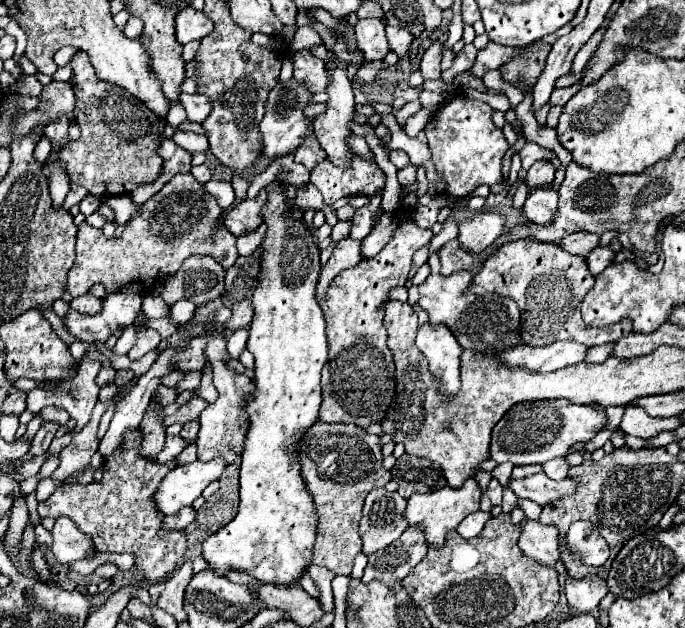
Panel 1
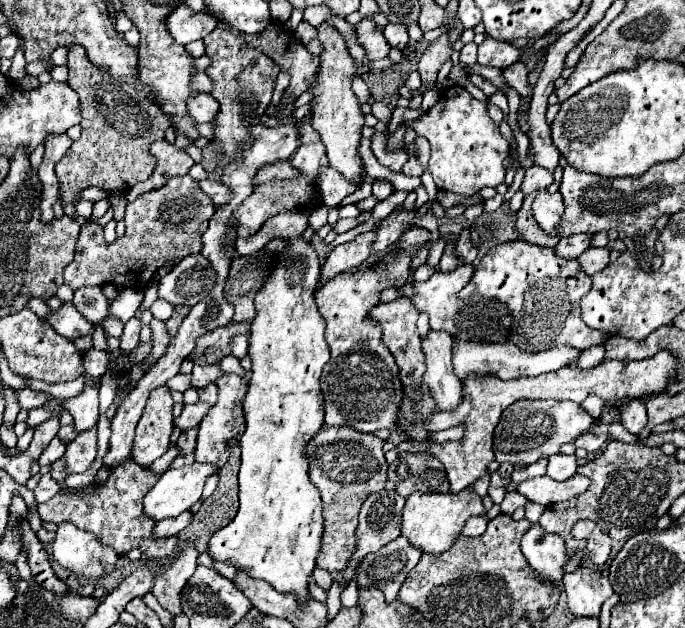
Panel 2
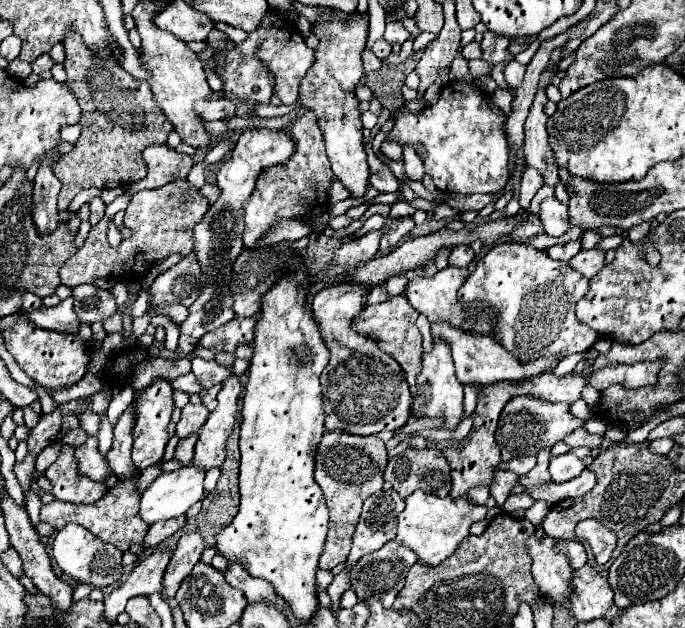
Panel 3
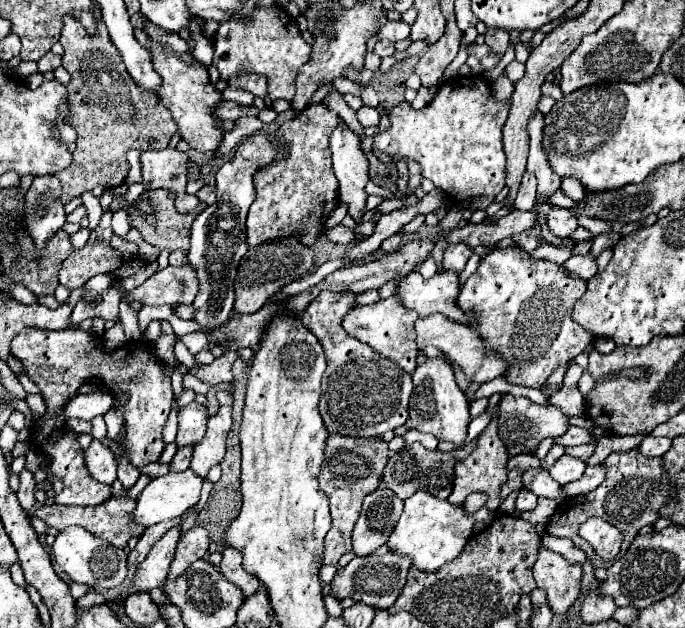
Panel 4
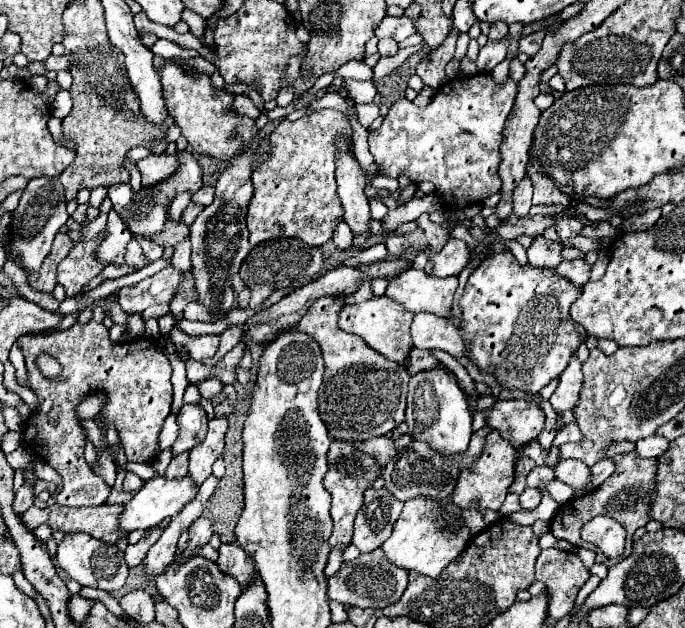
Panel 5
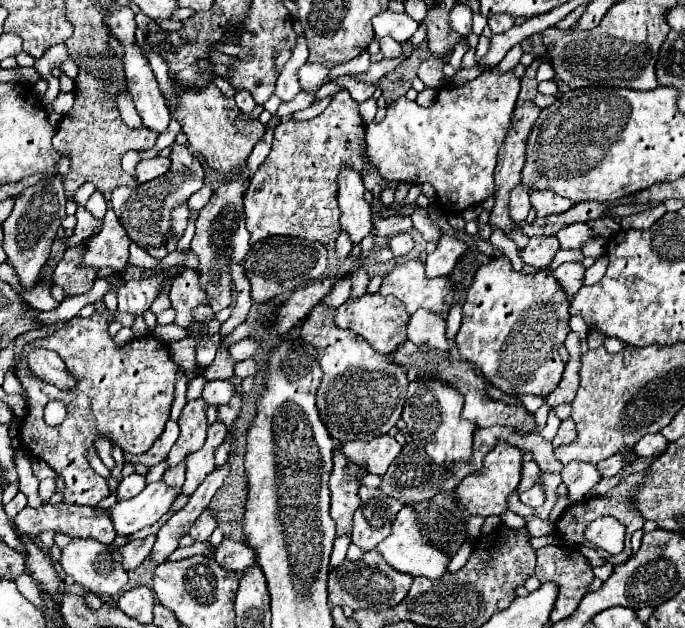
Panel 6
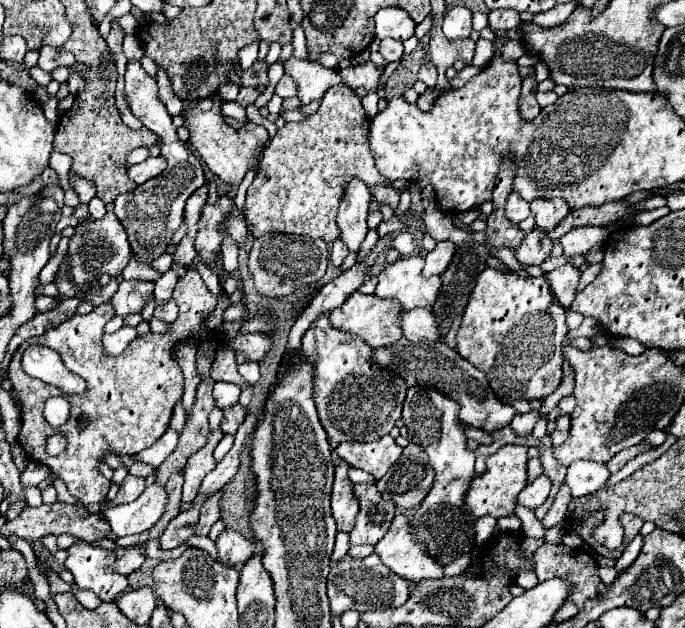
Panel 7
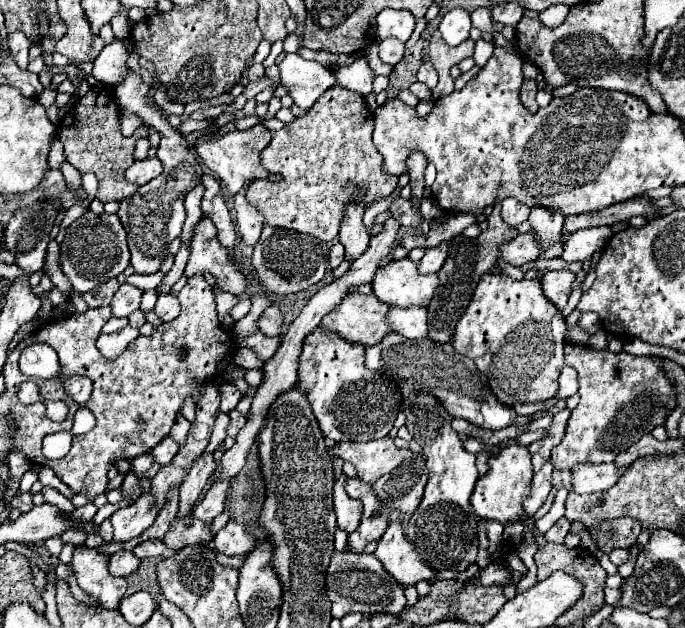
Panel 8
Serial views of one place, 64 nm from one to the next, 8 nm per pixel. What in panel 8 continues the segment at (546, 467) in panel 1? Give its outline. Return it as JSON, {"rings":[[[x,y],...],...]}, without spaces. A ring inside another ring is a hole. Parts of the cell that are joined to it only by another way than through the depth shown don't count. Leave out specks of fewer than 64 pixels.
{"rings":[[[576,464],[572,468],[572,488],[576,494],[592,494],[612,488],[618,482],[618,472],[614,464]]]}

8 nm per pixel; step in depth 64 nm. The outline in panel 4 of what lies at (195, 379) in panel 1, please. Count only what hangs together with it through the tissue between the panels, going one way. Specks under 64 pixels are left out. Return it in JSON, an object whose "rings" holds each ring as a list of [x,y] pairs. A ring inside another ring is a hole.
{"rings":[[[228,352],[228,354],[224,354],[224,356],[220,356],[220,358],[216,358],[212,364],[198,364],[198,368],[196,368],[196,376],[202,380],[202,382],[206,382],[206,384],[210,384],[210,386],[216,386],[216,384],[220,384],[220,382],[232,382],[234,380],[234,376],[232,376],[232,364],[234,364],[234,360],[238,358],[238,354],[236,352]]]}

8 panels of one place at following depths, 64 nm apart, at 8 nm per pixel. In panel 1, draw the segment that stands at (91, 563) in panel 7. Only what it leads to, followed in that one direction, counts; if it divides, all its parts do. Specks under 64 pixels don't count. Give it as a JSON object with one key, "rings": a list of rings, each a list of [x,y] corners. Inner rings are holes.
{"rings":[[[60,516],[52,528],[52,552],[58,562],[70,564],[82,560],[88,552],[96,552],[96,548],[92,538],[80,532],[70,518]]]}

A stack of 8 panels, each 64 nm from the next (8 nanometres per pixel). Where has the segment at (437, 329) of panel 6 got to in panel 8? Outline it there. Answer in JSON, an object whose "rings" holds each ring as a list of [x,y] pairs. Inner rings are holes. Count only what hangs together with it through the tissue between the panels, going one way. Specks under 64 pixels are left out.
{"rings":[[[392,306],[388,312],[388,324],[392,324],[394,332],[406,336],[408,340],[422,340],[428,336],[428,310],[418,306]]]}

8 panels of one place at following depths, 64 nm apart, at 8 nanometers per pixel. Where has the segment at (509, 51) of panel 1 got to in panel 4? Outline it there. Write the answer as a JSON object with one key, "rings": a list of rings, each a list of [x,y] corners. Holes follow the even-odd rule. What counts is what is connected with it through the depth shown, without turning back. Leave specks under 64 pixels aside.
{"rings":[[[488,28],[486,30],[486,34],[484,34],[484,42],[486,42],[486,46],[490,46],[490,50],[494,52],[494,54],[500,54],[500,56],[504,56],[504,52],[506,52],[506,48],[508,48],[508,32],[504,32],[504,30],[500,30],[500,28]]]}

